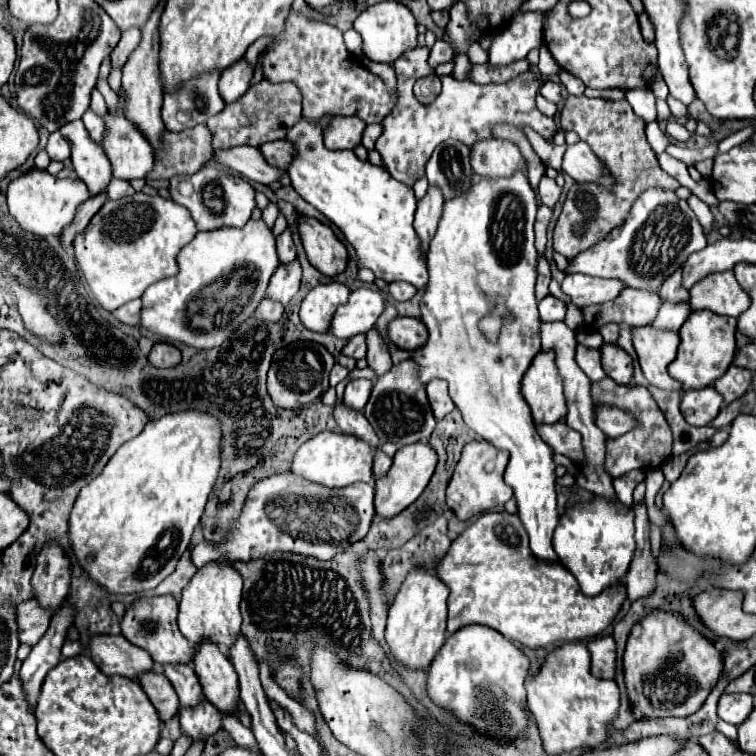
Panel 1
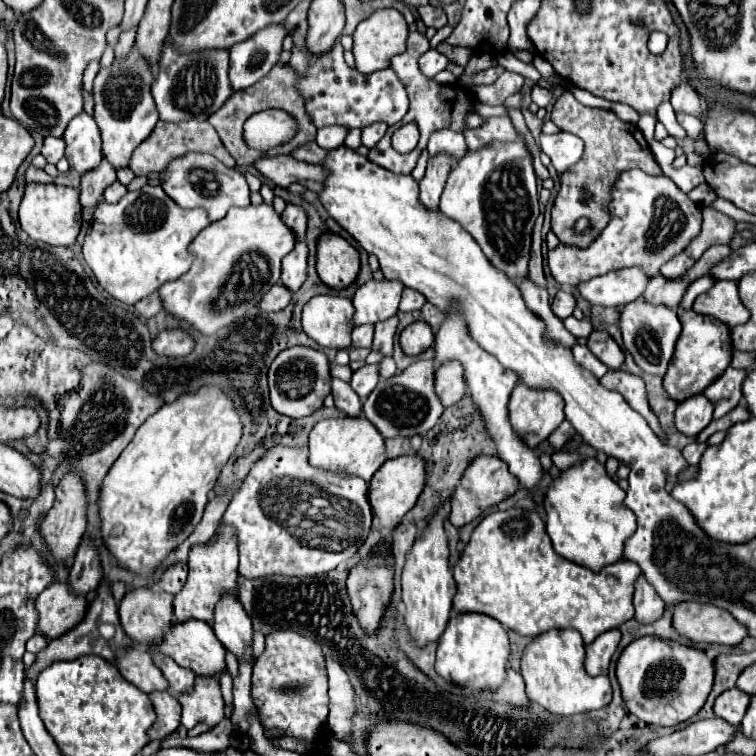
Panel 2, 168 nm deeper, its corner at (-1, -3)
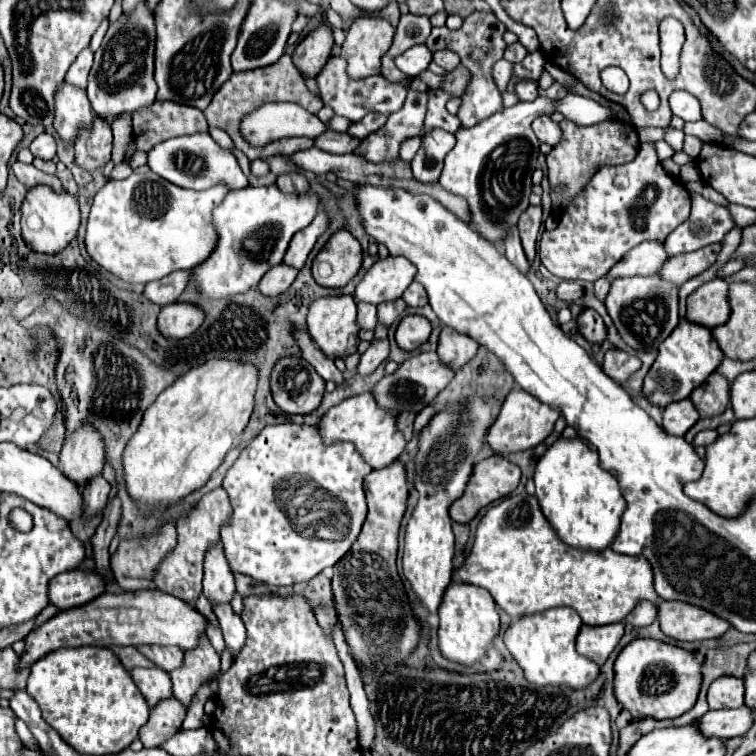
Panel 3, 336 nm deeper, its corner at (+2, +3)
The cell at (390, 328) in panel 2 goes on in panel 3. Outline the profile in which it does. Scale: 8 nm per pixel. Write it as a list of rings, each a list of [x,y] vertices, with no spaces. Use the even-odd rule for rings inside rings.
[[[394,299],[394,301],[384,301],[378,305],[378,319],[386,325],[392,325],[392,321],[406,309],[408,305],[404,299]]]

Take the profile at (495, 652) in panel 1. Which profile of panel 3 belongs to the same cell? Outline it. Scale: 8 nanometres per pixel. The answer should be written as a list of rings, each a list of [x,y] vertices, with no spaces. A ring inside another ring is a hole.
[[[452,581],[444,593],[438,615],[440,615],[440,627],[438,627],[440,651],[446,659],[456,661],[460,665],[478,663],[480,657],[486,653],[486,647],[500,631],[500,619],[492,595],[476,585]]]

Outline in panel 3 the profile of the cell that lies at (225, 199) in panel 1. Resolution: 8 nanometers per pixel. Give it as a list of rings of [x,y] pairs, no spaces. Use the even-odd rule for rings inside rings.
[[[208,133],[182,135],[154,145],[152,151],[148,151],[148,167],[166,181],[184,189],[208,189],[220,181],[224,181],[228,189],[242,189],[248,185],[236,157],[228,149],[222,149]]]

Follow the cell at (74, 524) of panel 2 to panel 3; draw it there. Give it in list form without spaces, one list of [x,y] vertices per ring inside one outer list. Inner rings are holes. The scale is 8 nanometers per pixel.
[[[86,421],[66,437],[60,453],[60,469],[68,479],[84,487],[84,481],[96,473],[102,473],[102,467],[104,439],[100,437],[100,431]]]

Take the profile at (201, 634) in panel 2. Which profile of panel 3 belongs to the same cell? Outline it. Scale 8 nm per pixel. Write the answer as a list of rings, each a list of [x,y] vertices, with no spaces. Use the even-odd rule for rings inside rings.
[[[140,589],[138,593],[106,591],[94,601],[78,607],[64,609],[44,625],[34,627],[24,643],[26,649],[20,655],[18,669],[34,665],[44,655],[60,647],[110,647],[110,645],[176,645],[182,651],[194,649],[200,635],[206,631],[206,617],[200,615],[190,603],[170,597],[160,589]]]

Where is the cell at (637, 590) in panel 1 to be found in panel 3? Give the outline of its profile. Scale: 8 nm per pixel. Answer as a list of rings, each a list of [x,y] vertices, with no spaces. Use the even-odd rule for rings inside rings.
[[[640,601],[628,615],[626,615],[626,623],[634,625],[634,627],[646,627],[656,619],[656,605],[650,601]]]

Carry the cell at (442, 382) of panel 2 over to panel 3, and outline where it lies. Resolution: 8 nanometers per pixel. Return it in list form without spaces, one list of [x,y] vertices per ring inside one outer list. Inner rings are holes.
[[[442,327],[440,339],[438,339],[438,355],[440,359],[444,359],[446,365],[452,365],[452,369],[456,371],[460,365],[464,365],[464,361],[470,361],[476,355],[478,343],[464,335],[458,333],[450,327]]]

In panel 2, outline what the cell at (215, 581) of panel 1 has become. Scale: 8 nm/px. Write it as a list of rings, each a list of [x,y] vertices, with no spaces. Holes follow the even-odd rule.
[[[221,527],[221,533],[213,545],[195,545],[189,553],[189,575],[183,591],[175,597],[173,609],[179,623],[189,619],[199,619],[205,623],[213,623],[215,605],[221,601],[225,593],[237,597],[239,595],[239,571],[237,571],[237,545],[235,533],[229,527]]]

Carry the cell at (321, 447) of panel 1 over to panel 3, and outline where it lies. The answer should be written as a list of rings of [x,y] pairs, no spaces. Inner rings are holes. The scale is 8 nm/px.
[[[372,391],[348,397],[342,403],[338,403],[336,407],[332,407],[322,417],[318,427],[322,429],[324,443],[352,441],[356,445],[356,449],[360,451],[360,455],[364,457],[364,461],[368,461],[374,469],[386,467],[392,461],[396,461],[400,457],[400,453],[404,451],[404,447],[406,447],[406,439],[404,439],[402,431],[396,427],[396,415],[394,413],[386,413],[376,403]]]

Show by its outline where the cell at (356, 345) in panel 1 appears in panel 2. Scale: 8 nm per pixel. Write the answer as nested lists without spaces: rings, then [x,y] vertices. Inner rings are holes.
[[[373,325],[355,327],[351,339],[353,339],[353,343],[351,343],[353,349],[359,349],[359,347],[371,347],[371,341],[373,341]]]

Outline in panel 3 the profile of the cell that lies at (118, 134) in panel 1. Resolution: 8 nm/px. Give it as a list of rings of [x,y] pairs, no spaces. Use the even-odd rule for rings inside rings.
[[[140,1],[130,15],[120,15],[106,31],[100,49],[94,53],[94,65],[88,75],[88,99],[92,109],[106,121],[114,121],[122,113],[134,113],[140,107],[152,105],[156,99],[154,81],[154,47],[156,27],[154,15],[146,1]]]

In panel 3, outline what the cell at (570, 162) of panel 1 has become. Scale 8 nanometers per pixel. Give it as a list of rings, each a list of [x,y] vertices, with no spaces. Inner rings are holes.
[[[540,115],[532,121],[532,129],[536,133],[536,137],[542,141],[542,143],[548,143],[548,145],[556,145],[560,143],[560,137],[562,137],[562,131],[558,127],[558,123],[554,123],[548,115]]]

